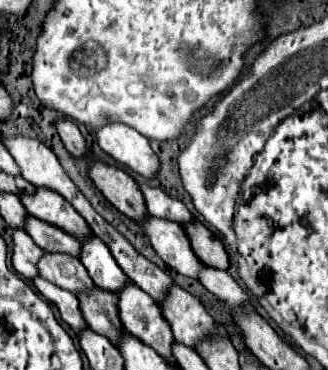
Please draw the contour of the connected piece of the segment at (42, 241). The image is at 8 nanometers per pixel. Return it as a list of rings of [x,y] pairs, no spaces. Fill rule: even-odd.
[[[29,216],[27,234],[43,252],[69,252],[69,256],[77,256],[77,240],[43,220]]]

